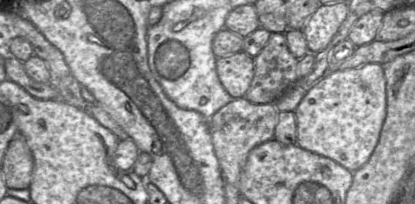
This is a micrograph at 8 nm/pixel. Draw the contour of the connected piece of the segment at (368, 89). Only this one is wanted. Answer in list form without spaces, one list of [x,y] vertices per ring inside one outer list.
[[[365,64],[358,68],[329,71],[310,86],[294,114],[297,145],[330,158],[352,173],[373,153],[386,118],[386,79],[383,65]]]

